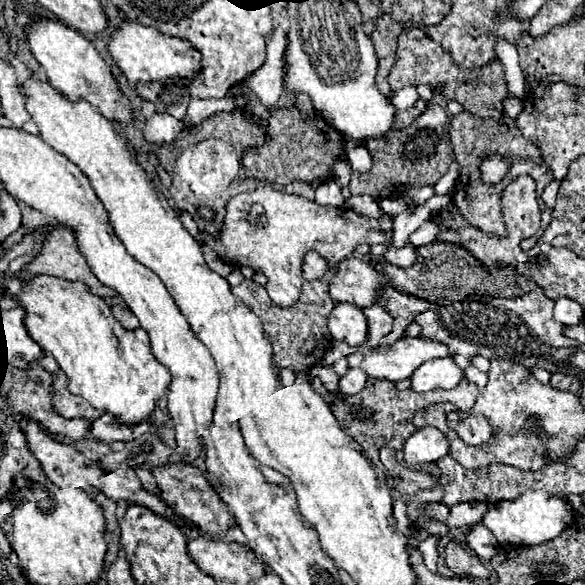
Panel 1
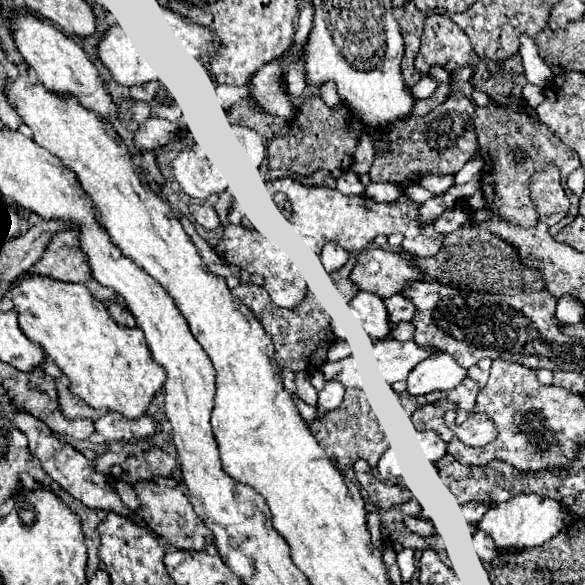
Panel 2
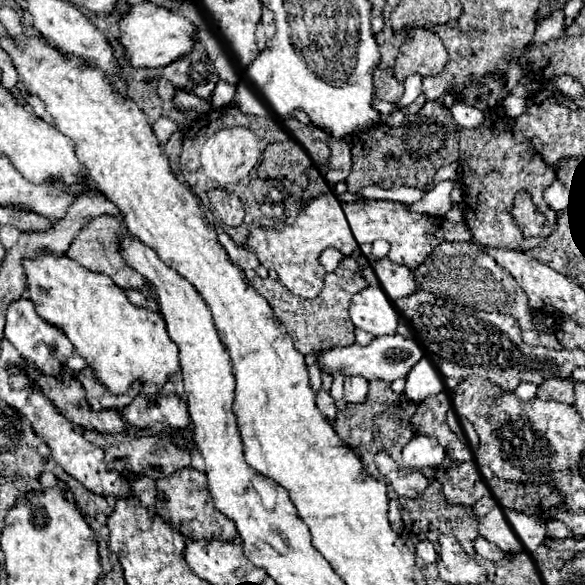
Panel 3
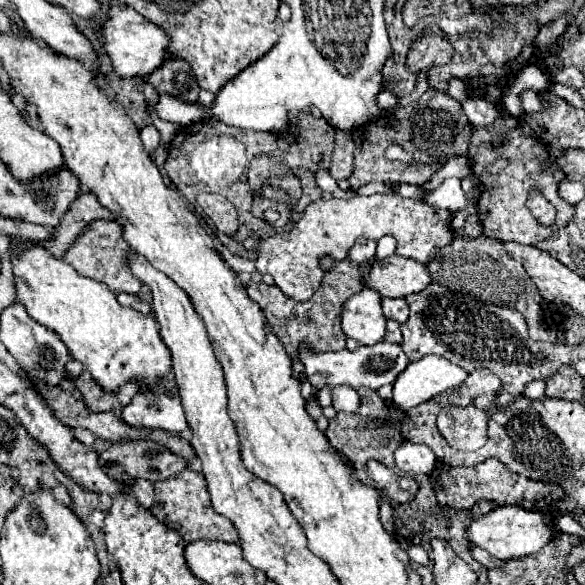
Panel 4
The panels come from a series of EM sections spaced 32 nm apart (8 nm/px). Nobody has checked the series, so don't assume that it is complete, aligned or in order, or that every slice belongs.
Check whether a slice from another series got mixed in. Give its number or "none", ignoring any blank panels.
none

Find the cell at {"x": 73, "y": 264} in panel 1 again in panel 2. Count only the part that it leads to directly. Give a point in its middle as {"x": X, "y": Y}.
{"x": 65, "y": 261}

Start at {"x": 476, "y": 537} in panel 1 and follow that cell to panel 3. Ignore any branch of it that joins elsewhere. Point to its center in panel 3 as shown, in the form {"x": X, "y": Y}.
{"x": 488, "y": 550}

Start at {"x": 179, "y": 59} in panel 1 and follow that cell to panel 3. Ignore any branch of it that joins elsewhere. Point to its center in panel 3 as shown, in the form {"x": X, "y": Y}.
{"x": 154, "y": 39}

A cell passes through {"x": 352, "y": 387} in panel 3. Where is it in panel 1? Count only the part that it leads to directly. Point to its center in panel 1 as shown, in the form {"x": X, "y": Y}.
{"x": 354, "y": 381}

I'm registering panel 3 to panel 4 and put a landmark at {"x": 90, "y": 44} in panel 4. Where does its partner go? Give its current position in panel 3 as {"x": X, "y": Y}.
{"x": 99, "y": 38}

